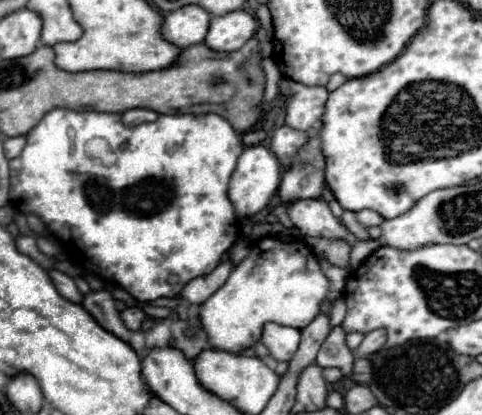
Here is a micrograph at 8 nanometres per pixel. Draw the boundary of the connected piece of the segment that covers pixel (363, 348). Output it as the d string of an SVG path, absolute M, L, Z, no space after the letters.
M375 329L375 331L371 331L371 333L365 335L365 339L361 341L361 345L357 347L357 353L363 355L363 357L369 357L375 351L383 349L383 345L385 345L385 331L383 329Z

